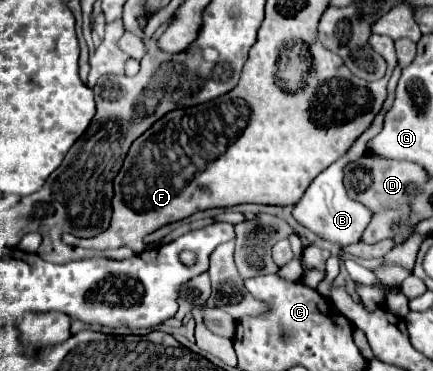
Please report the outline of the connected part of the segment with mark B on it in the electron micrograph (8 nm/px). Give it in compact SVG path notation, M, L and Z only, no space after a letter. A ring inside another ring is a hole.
M393 72L388 85L388 95L383 104L383 108L376 115L371 126L354 142L351 148L343 157L335 161L333 165L329 165L323 173L319 173L311 185L307 187L307 191L303 193L303 197L295 203L293 207L293 217L297 219L299 225L307 227L309 231L313 231L315 235L319 235L321 239L339 245L339 249L345 249L347 245L353 245L359 241L361 233L365 231L365 227L371 223L373 219L373 211L367 209L363 203L351 199L343 187L343 167L349 161L355 161L359 155L363 155L366 150L367 142L380 133L383 127L384 115L391 108L394 100L394 92L401 76L401 72Z

